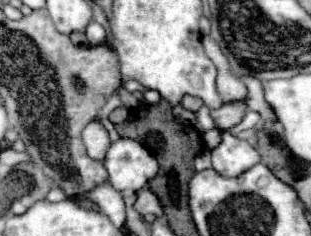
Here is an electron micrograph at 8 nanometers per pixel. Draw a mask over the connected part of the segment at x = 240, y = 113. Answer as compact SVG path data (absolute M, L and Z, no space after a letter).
M236 100L236 102L226 102L222 104L220 108L212 110L212 118L216 120L216 124L224 130L236 126L242 118L244 118L244 112L246 112L246 100Z

